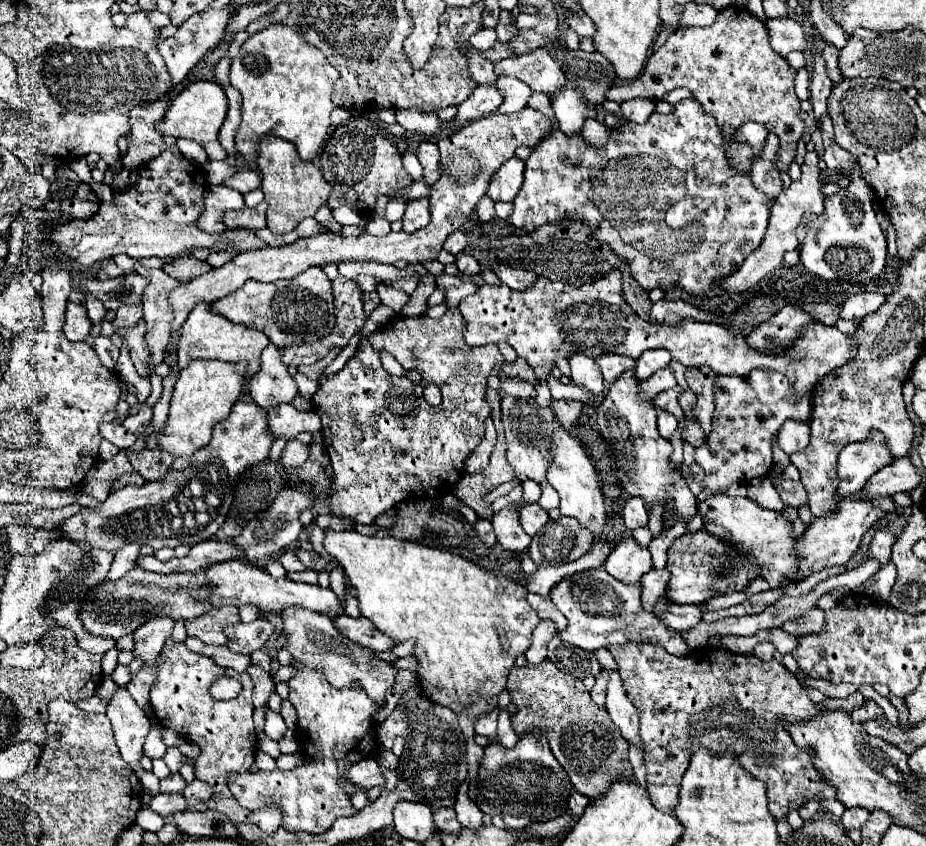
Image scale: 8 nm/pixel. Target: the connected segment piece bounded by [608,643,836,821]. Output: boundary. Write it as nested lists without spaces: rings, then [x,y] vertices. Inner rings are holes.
[[[626,643],[612,645],[608,649],[618,663],[618,673],[622,677],[624,689],[640,713],[640,733],[646,751],[644,763],[648,795],[656,809],[674,815],[682,777],[688,769],[692,753],[698,749],[712,749],[716,755],[722,755],[724,751],[734,753],[740,765],[752,773],[752,777],[766,783],[770,813],[776,821],[788,817],[790,811],[812,799],[836,799],[836,791],[832,791],[832,787],[820,779],[820,773],[812,763],[812,753],[796,747],[788,731],[778,721],[780,717],[786,717],[792,723],[806,721],[822,713],[822,709],[810,701],[806,689],[800,685],[794,673],[782,667],[782,663],[776,659],[766,663],[756,655],[728,655],[726,649],[700,649],[684,657],[674,657],[664,651],[664,647],[650,643]]]

